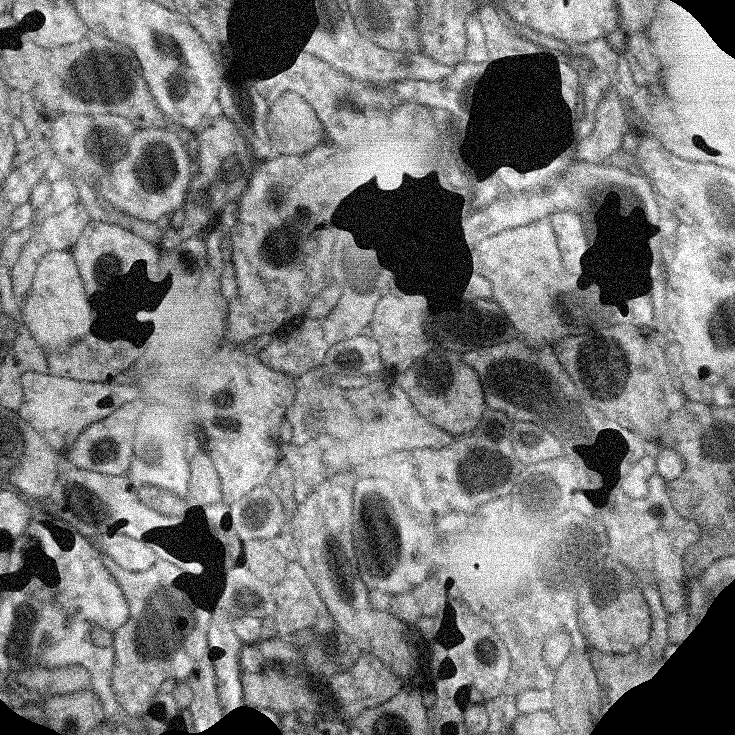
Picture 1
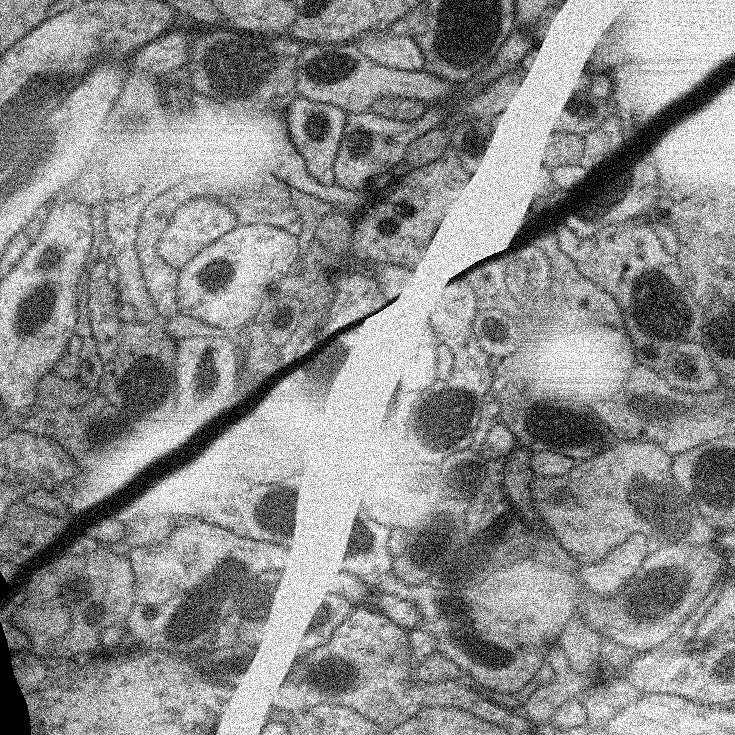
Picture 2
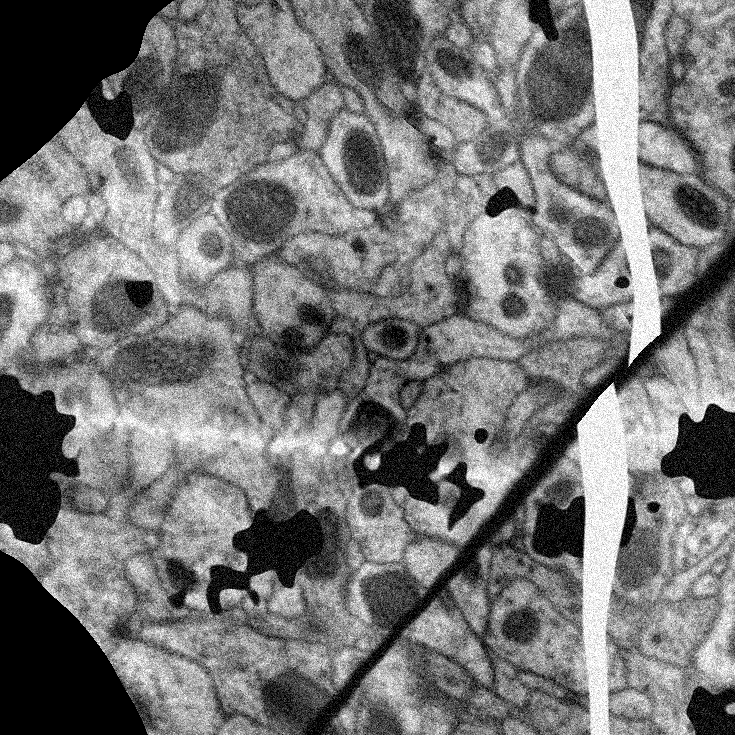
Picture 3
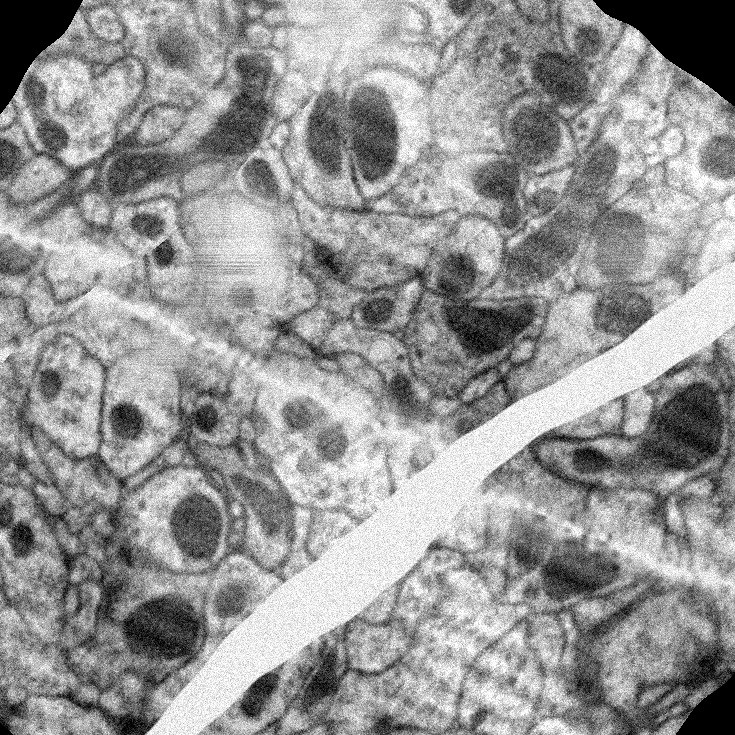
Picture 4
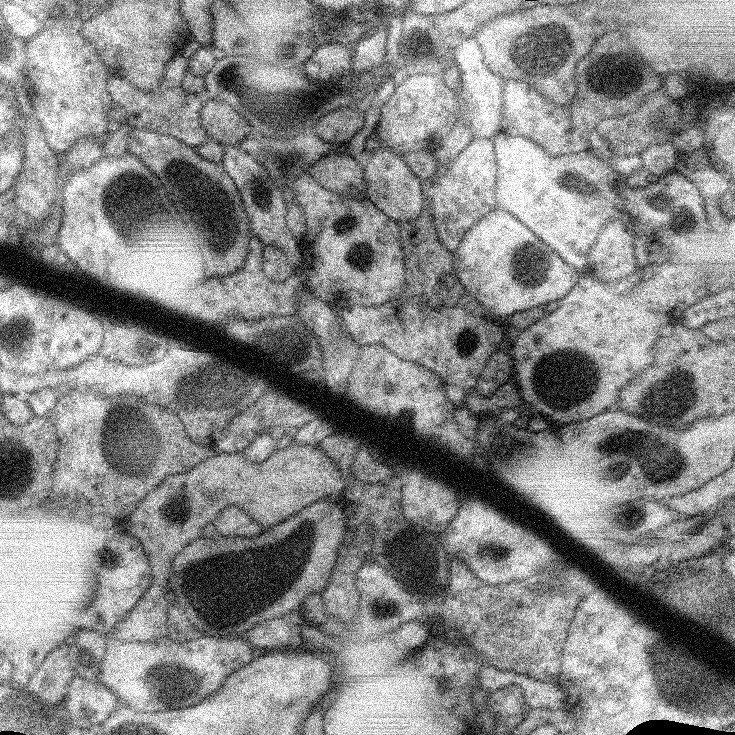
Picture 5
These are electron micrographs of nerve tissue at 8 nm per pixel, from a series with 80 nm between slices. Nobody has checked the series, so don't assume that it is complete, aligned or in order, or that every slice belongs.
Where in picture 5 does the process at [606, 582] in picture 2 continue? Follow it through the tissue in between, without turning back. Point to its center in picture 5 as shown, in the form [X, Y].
[235, 524]

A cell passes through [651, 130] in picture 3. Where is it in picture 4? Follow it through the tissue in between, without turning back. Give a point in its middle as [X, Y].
[161, 122]

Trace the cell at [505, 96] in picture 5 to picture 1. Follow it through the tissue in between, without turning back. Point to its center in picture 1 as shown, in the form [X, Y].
[25, 353]

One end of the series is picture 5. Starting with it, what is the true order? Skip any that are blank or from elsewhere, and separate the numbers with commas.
5, 4, 1, 2, 3

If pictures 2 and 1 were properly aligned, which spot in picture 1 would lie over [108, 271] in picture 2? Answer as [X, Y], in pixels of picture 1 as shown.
[17, 213]

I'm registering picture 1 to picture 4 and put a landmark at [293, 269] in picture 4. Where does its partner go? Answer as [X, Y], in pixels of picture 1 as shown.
[276, 412]

